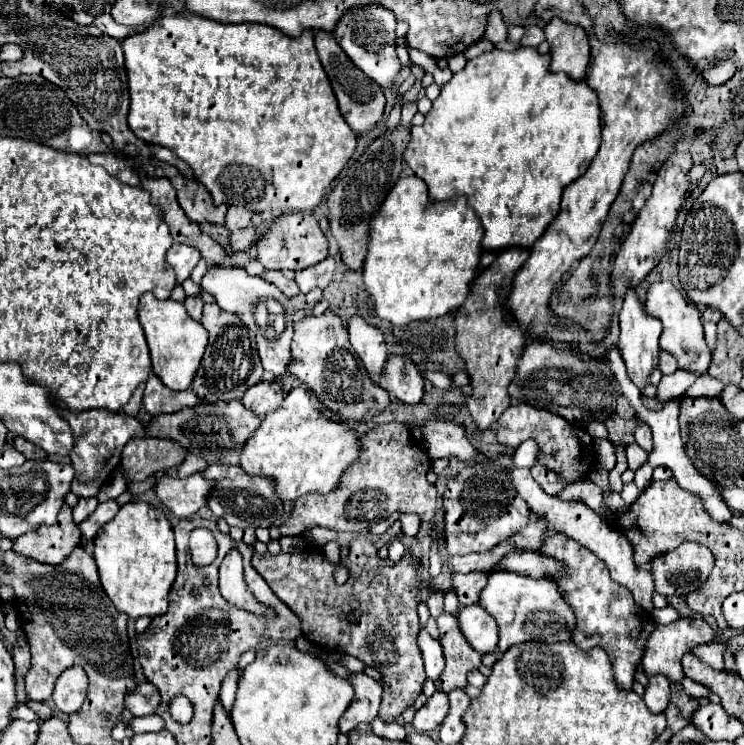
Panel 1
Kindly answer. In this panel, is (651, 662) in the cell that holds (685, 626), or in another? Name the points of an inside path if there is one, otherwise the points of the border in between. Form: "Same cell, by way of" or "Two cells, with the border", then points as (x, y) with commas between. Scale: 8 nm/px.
Same cell, by way of (659, 656)

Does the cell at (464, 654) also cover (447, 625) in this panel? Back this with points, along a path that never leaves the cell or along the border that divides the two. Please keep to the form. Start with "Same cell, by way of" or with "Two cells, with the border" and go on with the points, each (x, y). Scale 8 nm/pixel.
Same cell, by way of (454, 632)

